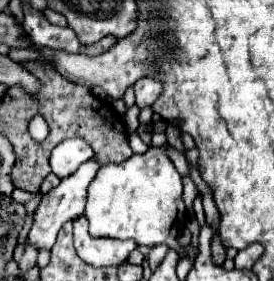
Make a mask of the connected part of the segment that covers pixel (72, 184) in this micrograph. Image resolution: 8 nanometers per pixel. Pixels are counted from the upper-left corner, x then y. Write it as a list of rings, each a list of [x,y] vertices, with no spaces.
[[[89,159],[89,161],[87,161],[85,165],[81,165],[73,175],[61,179],[61,183],[59,183],[55,189],[51,189],[49,193],[45,193],[43,201],[39,203],[39,207],[37,207],[37,211],[35,211],[33,227],[31,227],[29,235],[27,235],[27,243],[29,243],[29,245],[33,245],[33,247],[39,249],[39,251],[41,251],[41,249],[51,249],[51,247],[55,245],[57,233],[59,233],[59,229],[63,227],[63,223],[75,219],[75,217],[79,217],[79,215],[83,213],[83,209],[85,209],[85,197],[87,197],[87,187],[89,187],[89,183],[93,181],[97,169],[99,169],[97,161],[95,161],[95,159]]]

